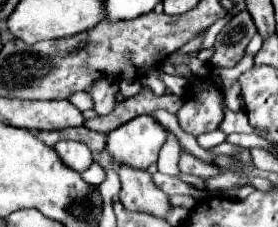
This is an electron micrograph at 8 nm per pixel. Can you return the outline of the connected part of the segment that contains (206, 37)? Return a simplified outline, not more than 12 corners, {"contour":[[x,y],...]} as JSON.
{"contour":[[229,18],[217,20],[203,34],[203,44],[199,50],[189,53],[197,57],[198,52],[215,44],[217,32],[229,22]]}

